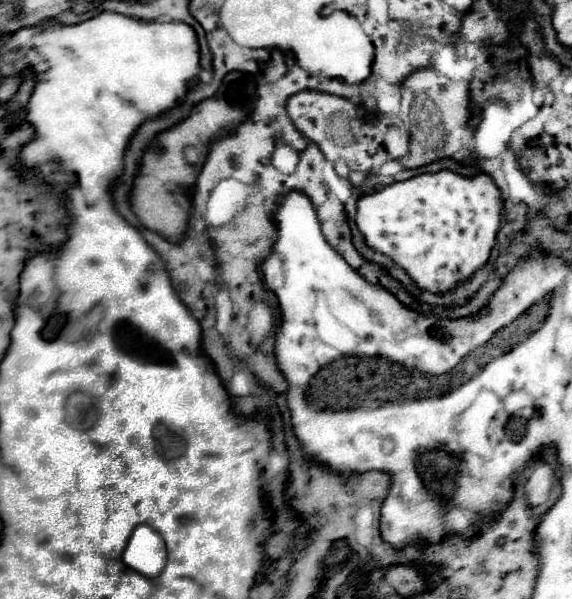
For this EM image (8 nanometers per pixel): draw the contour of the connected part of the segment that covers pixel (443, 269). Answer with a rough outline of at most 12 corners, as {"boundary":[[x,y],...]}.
{"boundary":[[443,169],[361,195],[365,243],[421,291],[487,265],[491,175]]}

